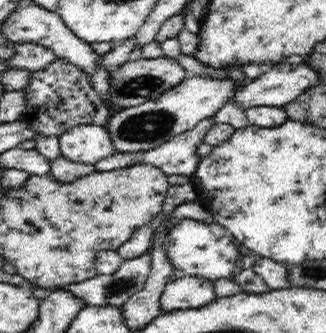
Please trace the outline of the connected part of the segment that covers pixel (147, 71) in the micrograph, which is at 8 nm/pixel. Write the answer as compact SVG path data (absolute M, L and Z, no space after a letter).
M165 55L157 59L137 57L128 60L111 72L109 81L112 89L109 94L109 103L115 106L115 110L141 105L145 101L165 94L169 89L182 83L188 76L187 71L179 65L175 58Z

